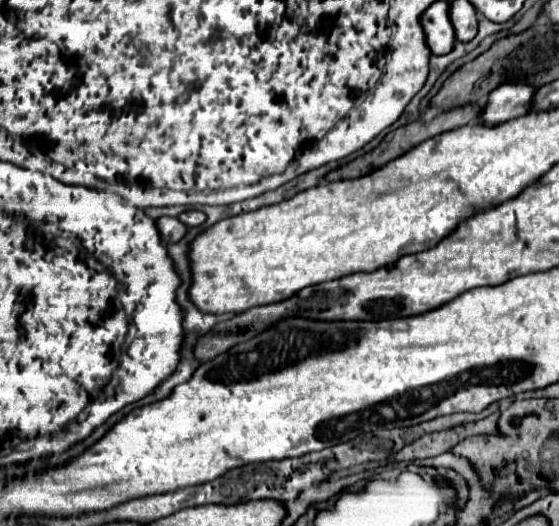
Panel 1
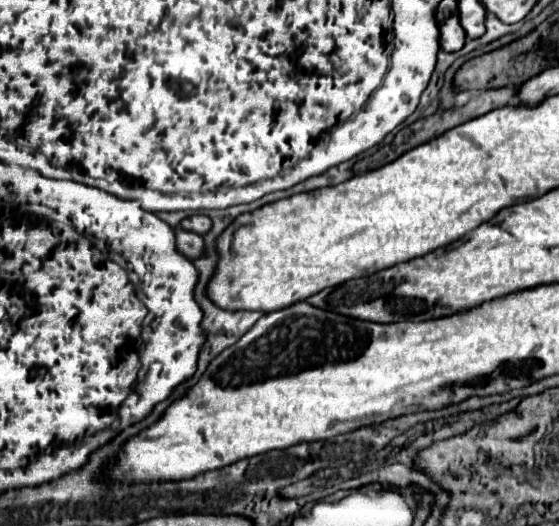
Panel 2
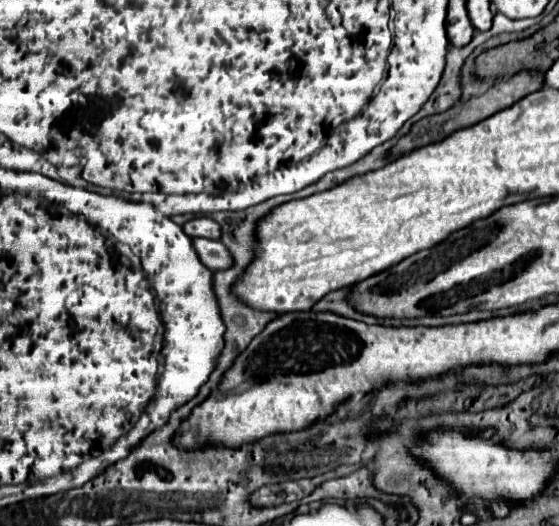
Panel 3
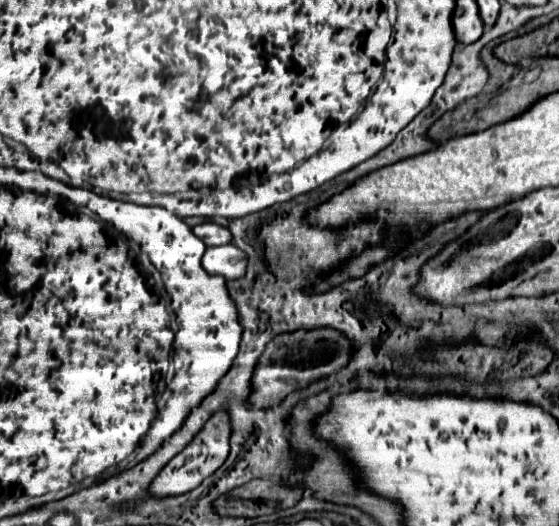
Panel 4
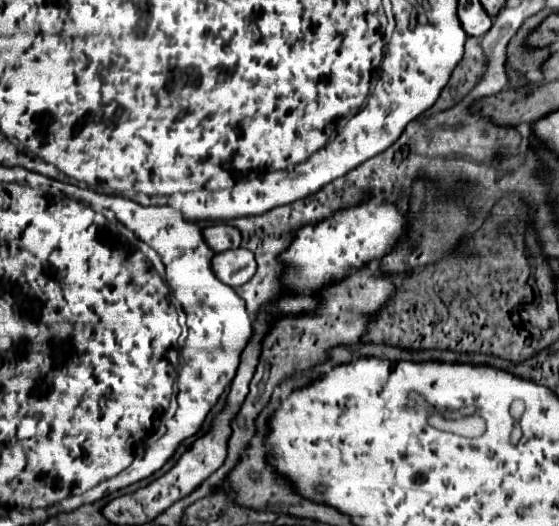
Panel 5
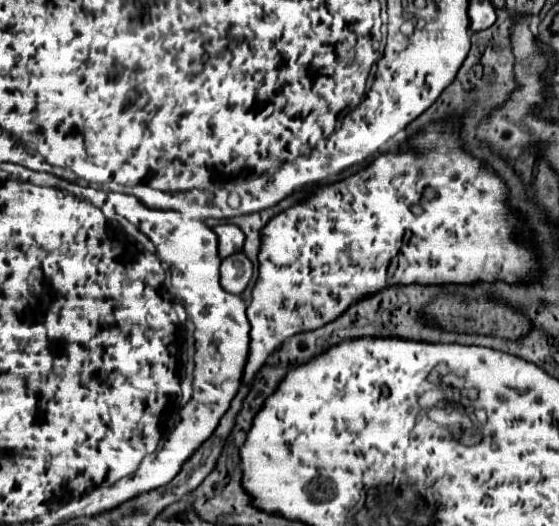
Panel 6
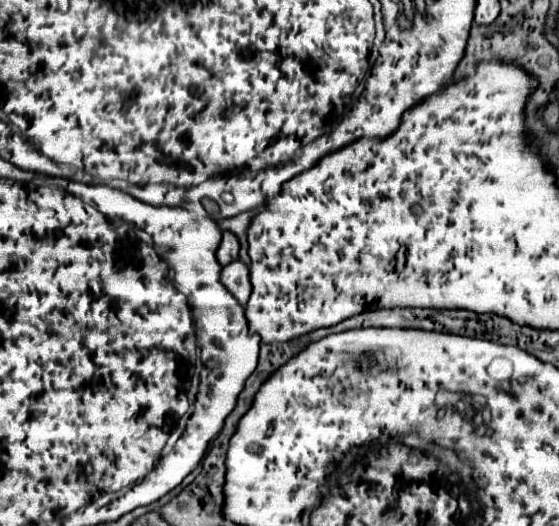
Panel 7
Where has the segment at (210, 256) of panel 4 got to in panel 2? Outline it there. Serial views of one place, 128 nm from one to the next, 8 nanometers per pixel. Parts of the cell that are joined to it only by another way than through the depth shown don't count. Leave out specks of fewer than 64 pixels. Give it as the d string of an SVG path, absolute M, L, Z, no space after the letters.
M176 230L176 242L178 242L178 250L188 256L190 260L202 258L204 256L204 240L200 234L194 232L186 232L186 230Z

